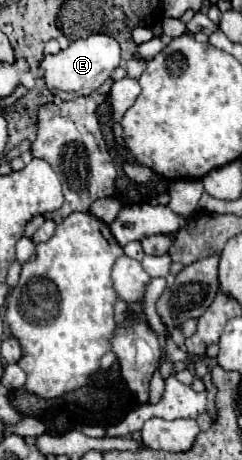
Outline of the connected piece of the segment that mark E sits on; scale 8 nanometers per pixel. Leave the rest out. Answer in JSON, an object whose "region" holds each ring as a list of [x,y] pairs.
{"region":[[[91,35],[87,39],[79,39],[71,43],[57,55],[47,55],[41,61],[41,69],[45,69],[45,83],[51,93],[77,93],[77,91],[95,91],[99,89],[111,73],[121,65],[121,47],[111,35]]]}

